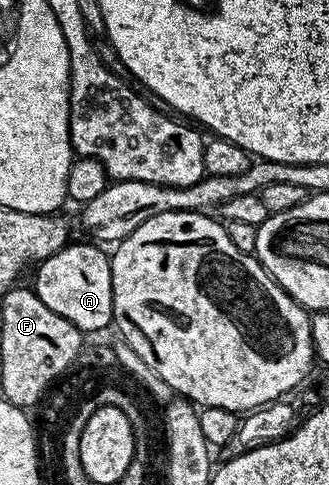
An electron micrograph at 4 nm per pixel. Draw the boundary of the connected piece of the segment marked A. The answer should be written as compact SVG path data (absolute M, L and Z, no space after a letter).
M71 241L52 257L37 264L38 276L32 282L32 289L64 321L72 321L83 333L102 331L111 326L114 317L114 294L112 293L112 273L110 255L93 242Z

